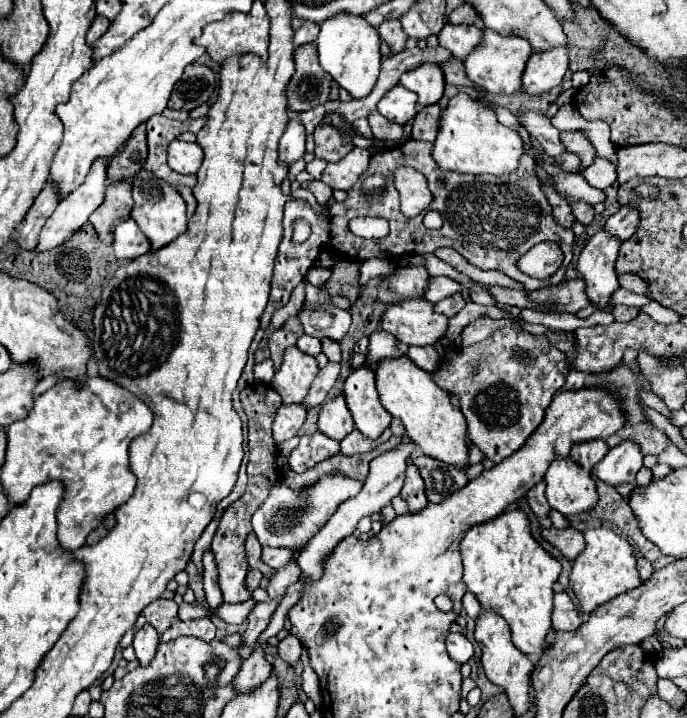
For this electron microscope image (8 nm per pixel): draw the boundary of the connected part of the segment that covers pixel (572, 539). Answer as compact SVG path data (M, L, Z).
M565 527L565 529L541 529L541 537L545 541L549 541L553 547L557 547L563 557L567 557L569 561L575 559L577 553L583 551L585 547L585 539L583 539L583 533L571 529L571 527Z

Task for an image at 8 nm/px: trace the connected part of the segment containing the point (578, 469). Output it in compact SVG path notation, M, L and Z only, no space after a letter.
M595 439L595 441L583 441L583 443L575 443L569 451L567 457L563 459L553 459L553 463L547 469L545 475L545 497L551 505L551 509L557 509L563 515L573 515L573 513L583 513L589 511L591 507L595 507L597 503L597 491L595 491L595 479L591 475L591 469L607 455L609 447L603 439Z

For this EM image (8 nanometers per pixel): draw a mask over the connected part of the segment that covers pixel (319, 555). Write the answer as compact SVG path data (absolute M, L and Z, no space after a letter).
M399 445L397 449L387 451L387 453L375 457L371 461L371 469L369 469L369 475L365 479L365 487L359 491L359 495L341 503L339 509L331 515L331 519L323 525L323 529L309 541L309 545L301 553L301 557L297 561L299 567L301 567L301 573L305 573L311 579L317 579L321 575L321 563L327 559L327 555L333 551L333 547L341 539L345 539L347 535L351 535L355 531L359 519L363 519L367 515L373 515L373 513L379 513L385 505L391 503L391 499L395 495L399 495L399 491L405 483L405 467L407 467L407 457L411 455L411 449L413 449L413 445Z

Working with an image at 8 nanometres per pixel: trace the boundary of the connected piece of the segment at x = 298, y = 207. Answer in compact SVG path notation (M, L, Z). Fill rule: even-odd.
M405 141L397 147L391 147L387 151L377 151L375 155L371 155L371 163L367 169L369 173L383 173L387 177L387 187L385 187L385 197L381 199L381 207L373 207L359 201L359 185L351 187L347 191L347 199L345 201L335 201L321 205L319 215L315 217L315 209L303 201L303 199L291 199L285 203L285 217L283 217L283 241L279 245L279 253L275 259L275 275L273 275L273 283L271 283L271 295L269 295L269 303L267 309L261 317L261 327L257 331L257 335L253 337L253 343L249 347L249 359L247 365L243 369L243 375L239 379L239 385L232 394L232 403L235 411L239 413L239 417L243 419L243 431L247 431L247 415L243 413L241 407L240 392L243 387L247 387L249 383L253 383L253 353L261 341L263 331L269 327L271 315L281 309L283 305L287 305L291 291L303 281L305 273L311 269L311 265L315 263L315 257L319 257L319 253L325 249L333 251L339 259L347 257L349 261L367 261L367 259L387 259L391 261L391 255L395 259L401 259L405 255L417 253L417 255L425 255L425 253L433 253L439 247L451 247L457 253L461 253L471 265L479 267L479 269L493 269L493 271L501 271L507 277L519 281L525 285L527 291L537 291L541 287L549 287L549 285L559 285L565 281L565 271L567 265L571 261L571 247L573 247L573 231L563 229L555 223L551 207L547 203L547 197L541 191L541 181L535 175L535 161L529 155L521 155L521 163L517 167L517 171L503 175L503 177L495 177L495 175L463 175L463 173L447 173L441 171L437 167L437 163L431 157L431 143L425 141ZM403 165L411 165L413 169L417 169L419 173L425 175L429 189L433 193L433 203L429 205L429 211L439 211L443 217L443 227L441 229L427 229L423 225L423 213L407 219L401 211L399 211L399 193L393 185L393 171L397 167ZM357 215L365 215L365 217L383 217L389 221L389 235L383 239L361 239L355 237L349 229L347 223L349 219L357 217ZM297 219L305 219L311 225L311 235L305 243L295 245L293 243L293 223ZM541 241L555 241L561 251L563 251L563 263L559 267L559 271L549 277L549 279L533 279L527 277L525 273L521 273L517 269L517 261L523 253L527 253L533 245L541 243Z

